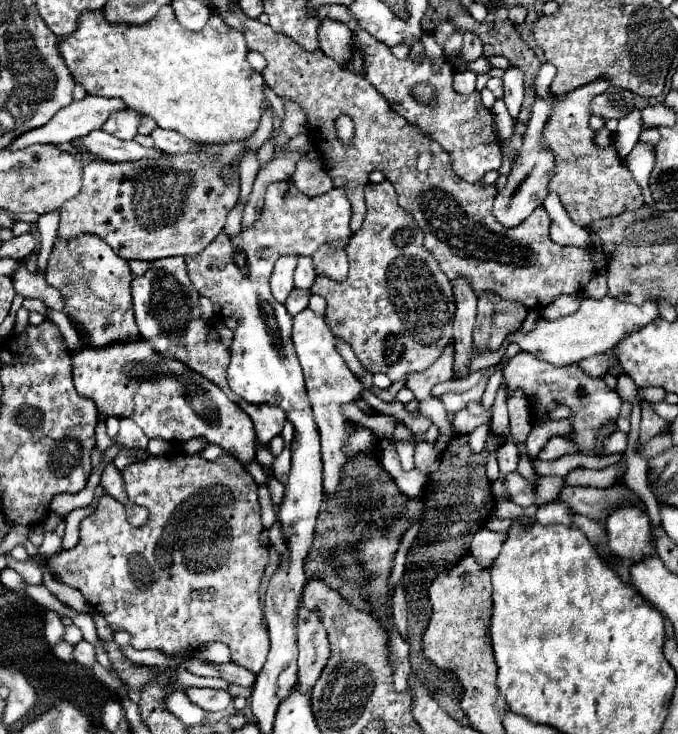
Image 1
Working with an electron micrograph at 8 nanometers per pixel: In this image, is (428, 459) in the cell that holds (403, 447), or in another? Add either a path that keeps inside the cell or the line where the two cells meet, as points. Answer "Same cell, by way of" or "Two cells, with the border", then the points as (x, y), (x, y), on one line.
Two cells, with the border (412, 442), (414, 445), (413, 457), (415, 460), (415, 470)

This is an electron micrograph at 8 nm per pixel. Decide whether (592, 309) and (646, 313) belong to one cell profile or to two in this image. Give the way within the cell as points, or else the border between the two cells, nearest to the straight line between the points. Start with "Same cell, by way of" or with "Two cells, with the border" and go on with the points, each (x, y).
Same cell, by way of (638, 317)

